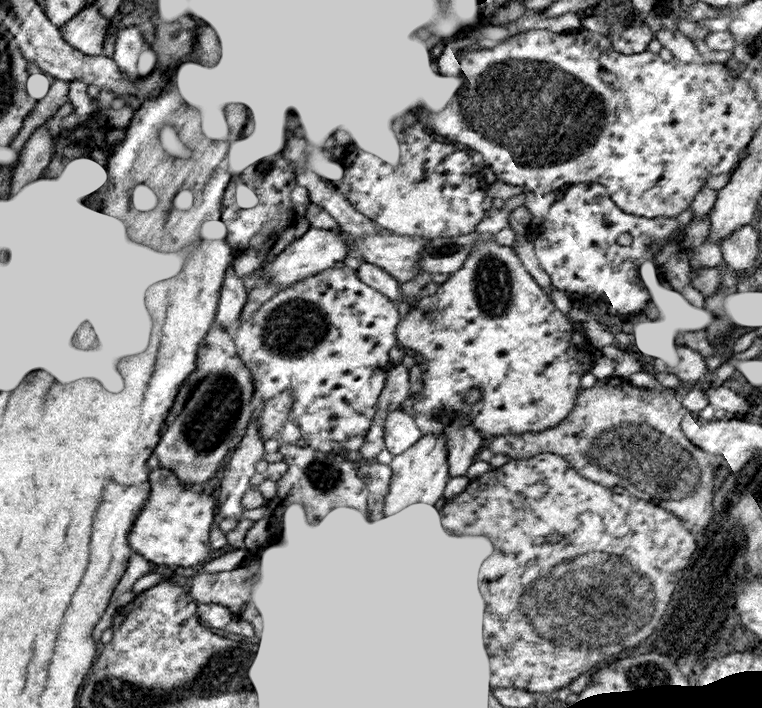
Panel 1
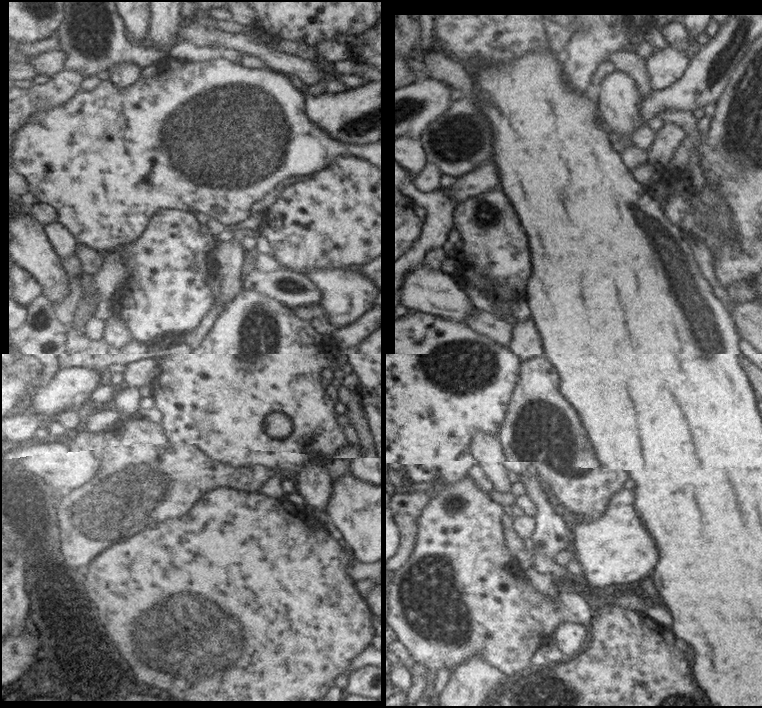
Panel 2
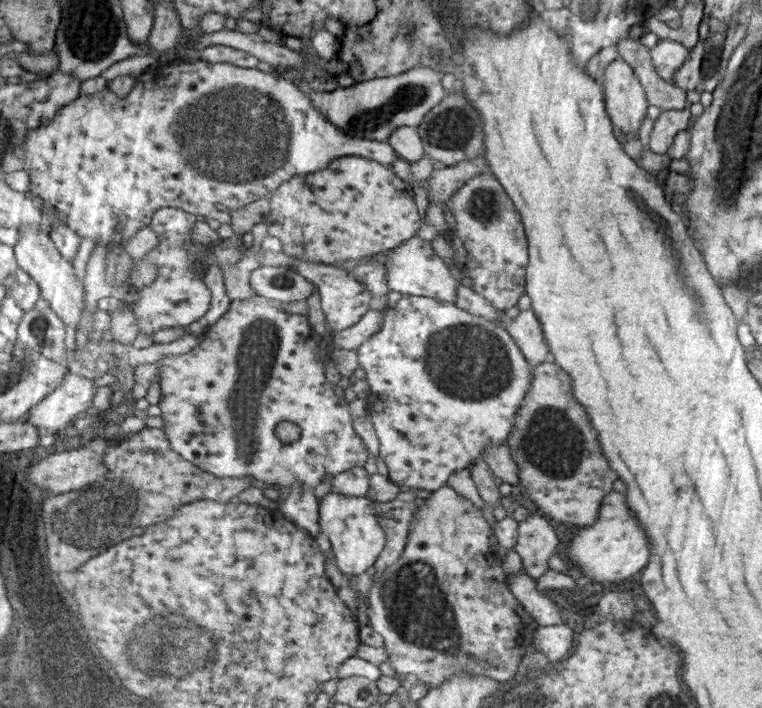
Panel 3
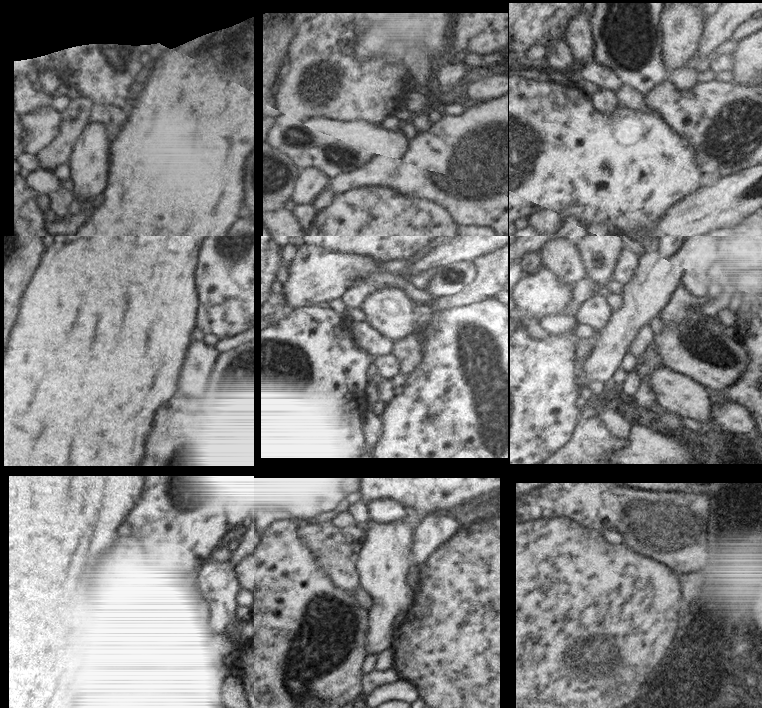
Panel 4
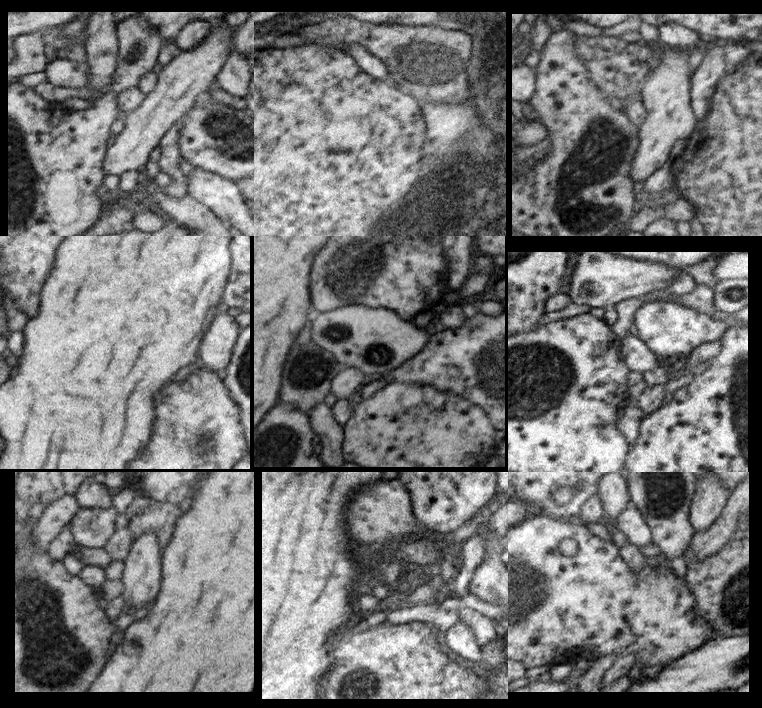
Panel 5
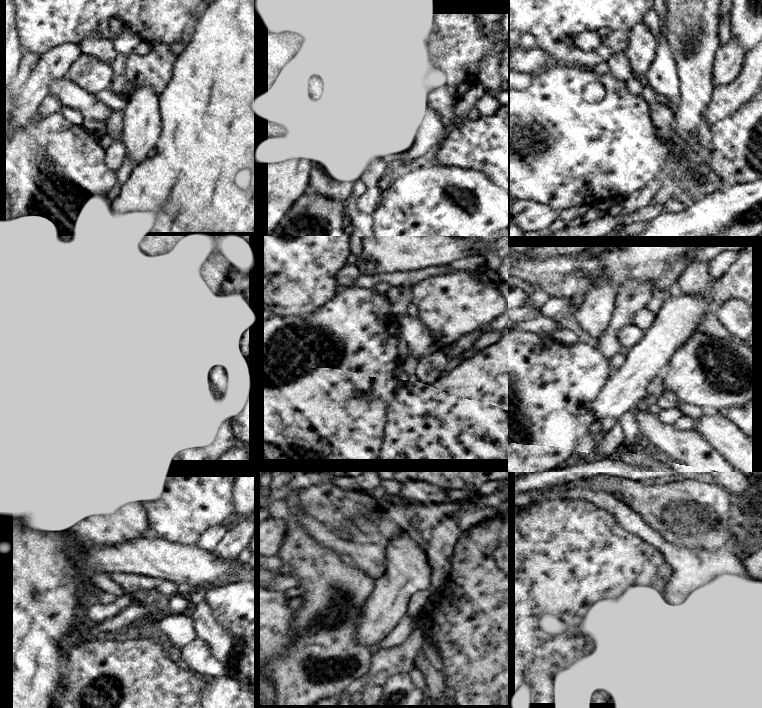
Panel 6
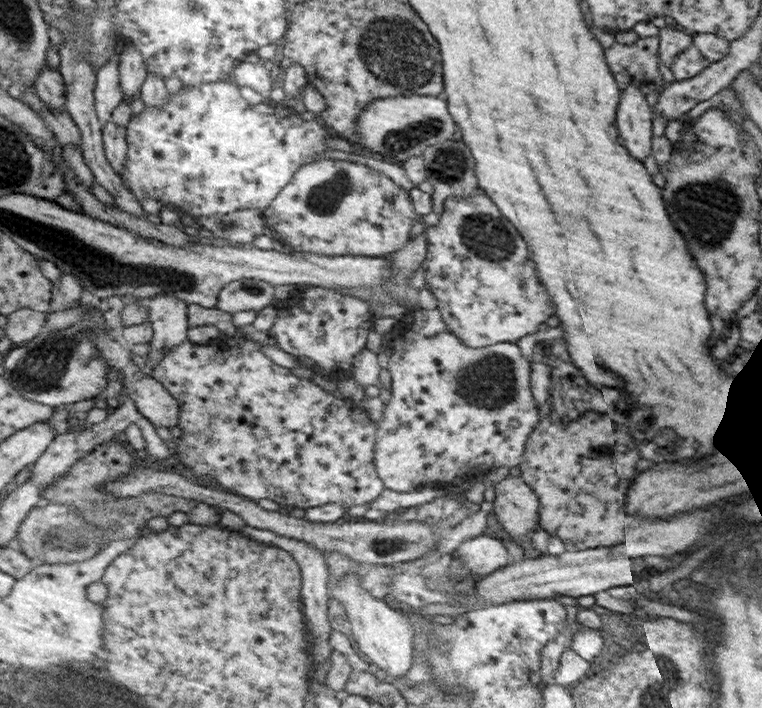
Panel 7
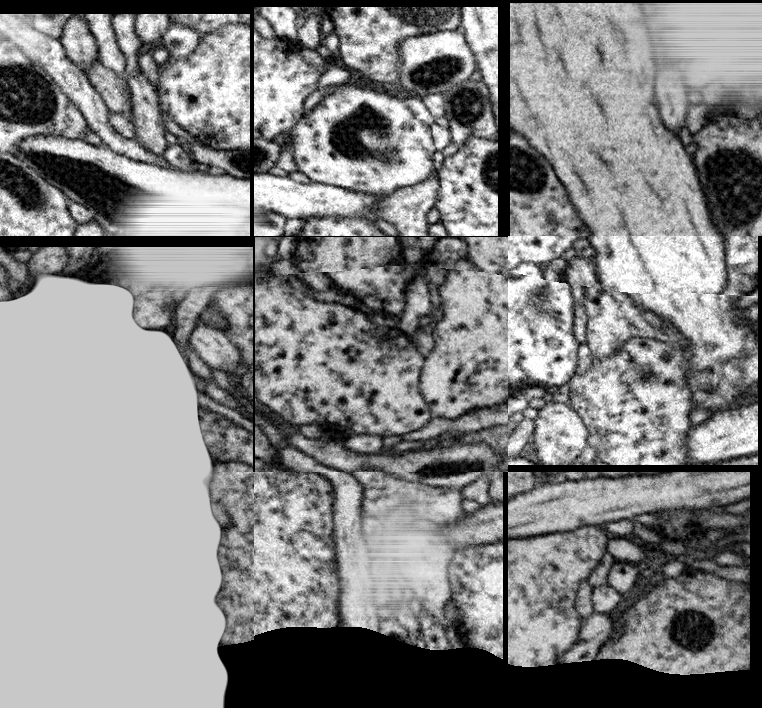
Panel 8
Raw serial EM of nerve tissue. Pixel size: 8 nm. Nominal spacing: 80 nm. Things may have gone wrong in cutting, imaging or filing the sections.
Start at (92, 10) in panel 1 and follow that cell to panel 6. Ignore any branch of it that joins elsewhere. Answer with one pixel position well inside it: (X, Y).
(90, 73)

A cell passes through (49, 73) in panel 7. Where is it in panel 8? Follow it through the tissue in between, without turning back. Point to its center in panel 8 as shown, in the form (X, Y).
(78, 38)

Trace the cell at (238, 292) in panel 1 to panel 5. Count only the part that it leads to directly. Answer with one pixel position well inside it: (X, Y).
(218, 341)

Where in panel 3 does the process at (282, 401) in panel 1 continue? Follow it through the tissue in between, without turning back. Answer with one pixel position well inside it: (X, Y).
(499, 458)

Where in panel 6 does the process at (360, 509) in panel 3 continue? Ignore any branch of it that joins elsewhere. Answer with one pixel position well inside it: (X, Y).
(406, 572)

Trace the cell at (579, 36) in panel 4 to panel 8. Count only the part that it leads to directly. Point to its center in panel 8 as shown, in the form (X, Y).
(153, 20)

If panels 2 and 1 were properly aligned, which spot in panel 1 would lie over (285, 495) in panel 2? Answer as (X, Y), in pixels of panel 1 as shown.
(491, 465)

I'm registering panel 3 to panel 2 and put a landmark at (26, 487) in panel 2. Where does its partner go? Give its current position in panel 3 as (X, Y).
(13, 495)

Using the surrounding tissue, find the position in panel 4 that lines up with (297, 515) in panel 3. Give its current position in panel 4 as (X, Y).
(436, 532)

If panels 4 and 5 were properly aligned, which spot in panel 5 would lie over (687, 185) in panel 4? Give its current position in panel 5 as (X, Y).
(704, 640)

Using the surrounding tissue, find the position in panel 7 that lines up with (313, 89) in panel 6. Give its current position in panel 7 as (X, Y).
(474, 87)

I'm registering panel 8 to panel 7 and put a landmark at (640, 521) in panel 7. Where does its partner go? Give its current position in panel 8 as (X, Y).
(677, 478)

